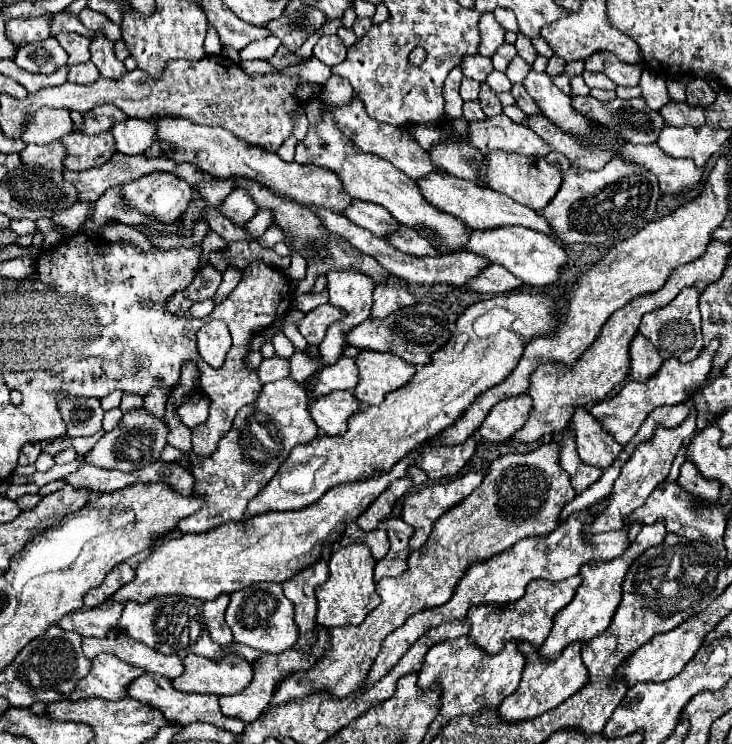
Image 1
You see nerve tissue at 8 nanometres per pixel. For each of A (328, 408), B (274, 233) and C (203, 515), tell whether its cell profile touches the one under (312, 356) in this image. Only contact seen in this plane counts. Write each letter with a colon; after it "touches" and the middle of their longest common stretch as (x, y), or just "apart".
A: apart
B: apart
C: touches (295, 379)

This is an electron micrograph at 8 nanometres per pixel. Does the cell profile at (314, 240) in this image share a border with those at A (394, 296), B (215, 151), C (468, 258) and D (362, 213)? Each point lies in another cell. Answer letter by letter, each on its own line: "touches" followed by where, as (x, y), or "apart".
A: touches (383, 280)
B: touches (271, 190)
C: touches (346, 240)
D: apart

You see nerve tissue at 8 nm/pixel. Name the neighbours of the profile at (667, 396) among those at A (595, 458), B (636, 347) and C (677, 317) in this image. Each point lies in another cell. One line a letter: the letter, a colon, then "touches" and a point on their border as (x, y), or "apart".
A: touches (605, 429)
B: touches (649, 378)
C: touches (684, 361)

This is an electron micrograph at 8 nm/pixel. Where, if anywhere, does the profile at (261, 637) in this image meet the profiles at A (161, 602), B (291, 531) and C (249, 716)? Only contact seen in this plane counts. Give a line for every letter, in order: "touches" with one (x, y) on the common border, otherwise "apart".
A: touches (248, 646)
B: touches (254, 583)
C: touches (278, 653)

